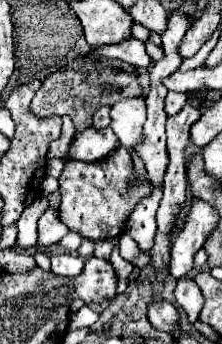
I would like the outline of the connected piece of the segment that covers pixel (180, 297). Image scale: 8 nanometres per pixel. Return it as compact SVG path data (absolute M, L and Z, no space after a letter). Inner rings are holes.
M191 278L177 280L175 300L177 300L177 306L181 306L185 310L187 318L191 322L195 322L199 318L199 310L203 306L203 298L201 298L201 292L199 292L199 286L195 284L195 280L191 280Z

